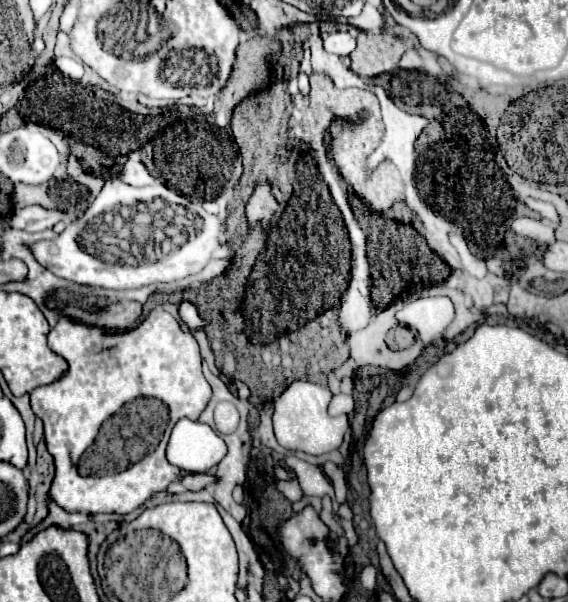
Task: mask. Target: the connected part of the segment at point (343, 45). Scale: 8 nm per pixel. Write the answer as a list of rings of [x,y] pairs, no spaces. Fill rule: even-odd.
[[[340,30],[340,32],[334,32],[330,34],[326,40],[324,40],[324,46],[326,50],[342,56],[342,54],[350,54],[354,48],[356,48],[356,36],[348,30]]]

